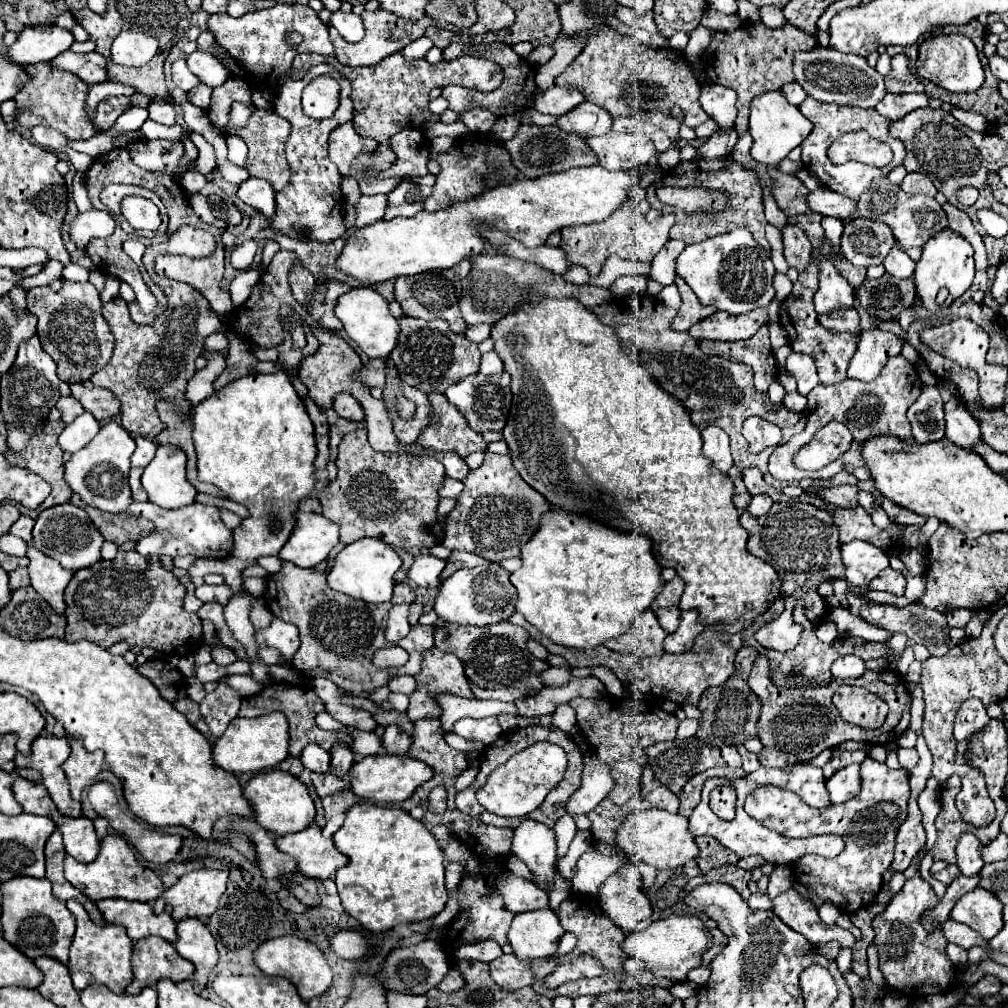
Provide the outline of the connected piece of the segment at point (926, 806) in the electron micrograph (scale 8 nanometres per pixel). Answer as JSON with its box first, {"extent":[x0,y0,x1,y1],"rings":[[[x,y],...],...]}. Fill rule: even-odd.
{"extent":[917,777,941,851],"rings":[[[933,777],[927,779],[927,787],[919,795],[917,803],[919,803],[919,809],[923,813],[923,827],[927,831],[927,851],[929,851],[937,839],[933,823],[935,823],[935,817],[939,815],[939,809],[941,809],[941,805],[939,805],[939,783],[933,781]]]}

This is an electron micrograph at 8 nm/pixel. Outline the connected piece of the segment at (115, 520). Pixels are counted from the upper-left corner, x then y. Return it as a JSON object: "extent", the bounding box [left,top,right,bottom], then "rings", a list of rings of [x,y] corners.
{"extent":[71,495,153,545],"rings":[[[73,495],[71,497],[71,503],[85,509],[87,515],[91,517],[91,521],[97,525],[97,529],[101,529],[101,535],[105,537],[105,541],[111,541],[115,545],[123,545],[127,539],[133,539],[133,541],[139,541],[139,537],[143,533],[151,533],[153,531],[153,525],[149,521],[139,521],[127,513],[117,513],[117,515],[111,515],[111,513],[105,513],[105,511],[99,511],[95,507],[89,507],[81,501],[81,497]]]}

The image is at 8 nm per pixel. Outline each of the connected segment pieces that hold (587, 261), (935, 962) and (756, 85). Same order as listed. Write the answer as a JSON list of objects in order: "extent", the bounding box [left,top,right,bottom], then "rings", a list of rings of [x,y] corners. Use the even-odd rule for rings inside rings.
[{"extent":[559,201,675,277],"rings":[[[625,201],[615,213],[611,213],[601,223],[565,227],[561,231],[559,247],[567,253],[567,261],[571,265],[581,265],[589,271],[591,277],[597,277],[601,273],[605,259],[611,255],[619,255],[621,259],[629,259],[629,261],[651,263],[653,257],[661,251],[661,247],[669,241],[669,229],[673,227],[673,223],[675,223],[673,213],[663,213],[657,221],[647,223],[645,215],[635,207],[635,203]]]},{"extent":[873,875,955,995],"rings":[[[919,875],[905,881],[903,889],[891,899],[885,913],[873,919],[875,941],[879,949],[879,969],[883,969],[883,977],[889,987],[897,989],[905,995],[933,995],[947,991],[955,981],[955,969],[951,959],[947,957],[947,939],[941,927],[927,931],[921,925],[925,909],[933,909],[939,897],[933,893],[931,885],[923,881]]]},{"extent":[703,23,817,135],"rings":[[[745,23],[741,25],[741,29],[733,33],[719,33],[719,31],[715,33],[711,45],[703,55],[703,61],[705,61],[707,77],[713,83],[719,83],[737,91],[737,109],[743,111],[743,113],[737,113],[737,121],[735,121],[735,131],[739,135],[747,133],[751,101],[765,91],[775,91],[787,83],[793,83],[795,81],[793,53],[809,51],[813,47],[817,47],[817,41],[811,39],[807,33],[801,33],[801,29],[789,23],[785,23],[779,29]]]}]

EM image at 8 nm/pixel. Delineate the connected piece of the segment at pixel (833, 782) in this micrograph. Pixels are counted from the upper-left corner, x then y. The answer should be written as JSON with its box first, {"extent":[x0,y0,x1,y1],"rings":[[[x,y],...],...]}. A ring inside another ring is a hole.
{"extent":[827,765,861,803],"rings":[[[849,765],[849,767],[837,771],[827,781],[827,791],[831,795],[831,803],[843,803],[843,801],[853,799],[861,791],[859,765]]]}

